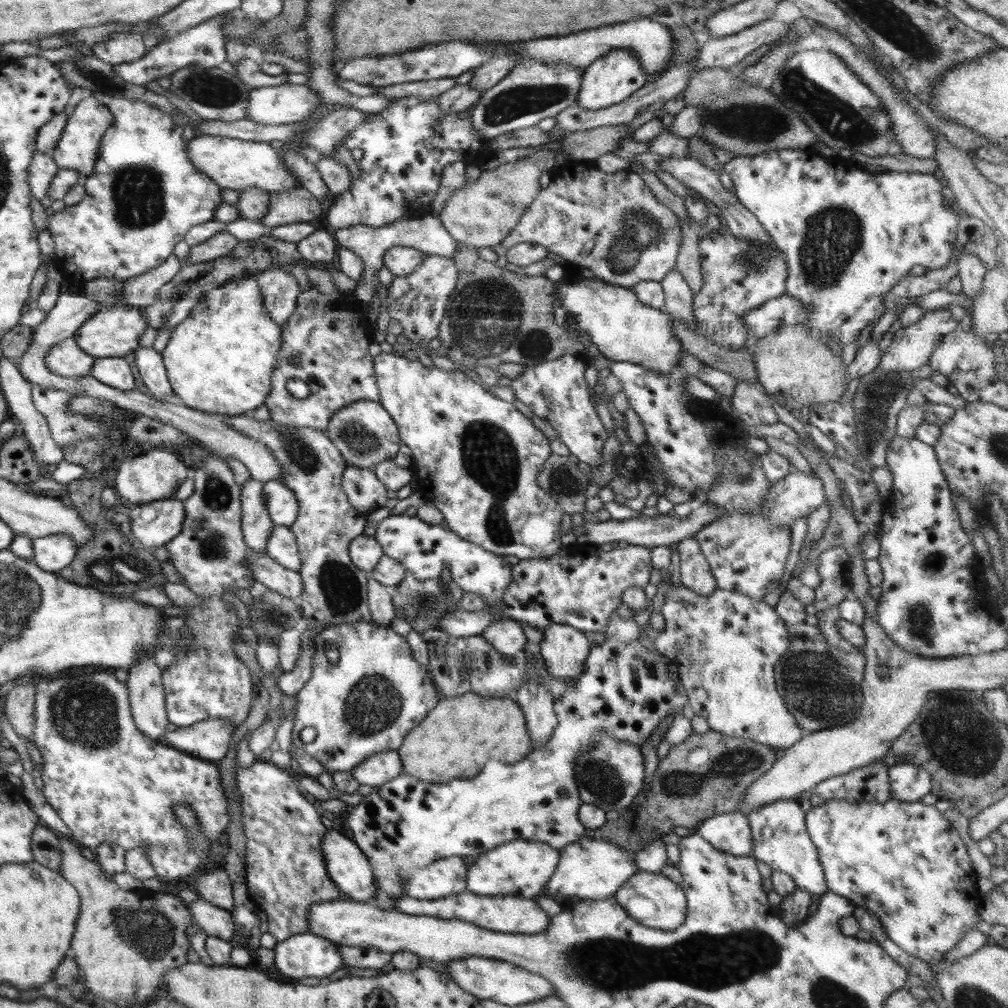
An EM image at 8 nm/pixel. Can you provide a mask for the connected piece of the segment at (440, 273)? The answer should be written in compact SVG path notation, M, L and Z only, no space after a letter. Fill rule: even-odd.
M425 254L422 265L408 277L394 277L388 290L388 314L402 325L402 334L416 349L426 349L432 339L437 338L439 326L444 318L447 302L456 289L458 270L453 259Z

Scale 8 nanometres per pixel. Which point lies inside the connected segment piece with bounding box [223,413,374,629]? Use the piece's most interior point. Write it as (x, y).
(335, 591)

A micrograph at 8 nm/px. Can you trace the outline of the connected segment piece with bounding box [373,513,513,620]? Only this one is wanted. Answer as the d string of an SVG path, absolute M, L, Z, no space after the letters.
M406 513L390 515L380 521L373 537L383 548L384 555L400 563L419 581L440 578L446 566L452 575L453 584L462 592L480 595L485 600L485 607L493 615L500 615L501 620L512 619L507 618L501 610L503 592L509 585L513 567L504 559L505 556L488 552L478 544L462 540L444 524L428 524L416 515L408 516Z

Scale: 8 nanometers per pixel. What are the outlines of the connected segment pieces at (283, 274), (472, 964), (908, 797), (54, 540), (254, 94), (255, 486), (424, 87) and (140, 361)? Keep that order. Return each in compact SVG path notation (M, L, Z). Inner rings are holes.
M274 267L260 272L256 282L269 317L280 325L284 324L294 312L300 294L296 278L284 267Z
M469 956L466 960L452 960L450 964L445 964L447 972L452 980L466 992L483 1000L494 1000L497 1003L508 1006L521 1005L531 1003L535 1000L547 998L547 996L555 996L555 988L552 983L539 974L526 971L525 969L516 967L514 964L504 962L502 960L490 960L489 958L479 956Z
M901 763L889 768L888 774L894 799L904 802L920 801L922 796L931 792L930 773L914 764Z
M70 535L33 539L33 560L46 572L58 573L76 559L79 545Z
M281 84L253 88L248 93L247 118L262 124L286 124L306 120L316 109L321 109L321 98L305 84Z
M250 477L241 489L241 529L247 547L265 553L268 537L276 526L263 501L262 482Z
M456 76L452 78L403 82L402 84L391 84L390 86L375 86L375 89L380 96L394 96L398 98L415 96L420 100L427 101L450 90L450 87L454 85L456 85Z
M153 348L136 349L135 366L148 388L148 392L154 399L162 400L162 396L173 394L164 366L163 356L155 352Z

